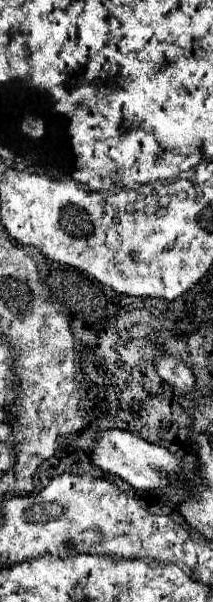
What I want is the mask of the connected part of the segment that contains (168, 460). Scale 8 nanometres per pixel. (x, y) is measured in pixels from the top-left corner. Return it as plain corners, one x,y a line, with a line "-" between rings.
111,428
111,430
103,432
101,436
97,436
95,444
91,446
89,458
95,468
117,474
119,478
123,478
125,482
129,482
137,490
161,488
167,484
169,476
179,470
179,460
171,452
167,452
161,446
149,444
149,442
141,440
139,436
135,436
127,430
119,430
119,428

